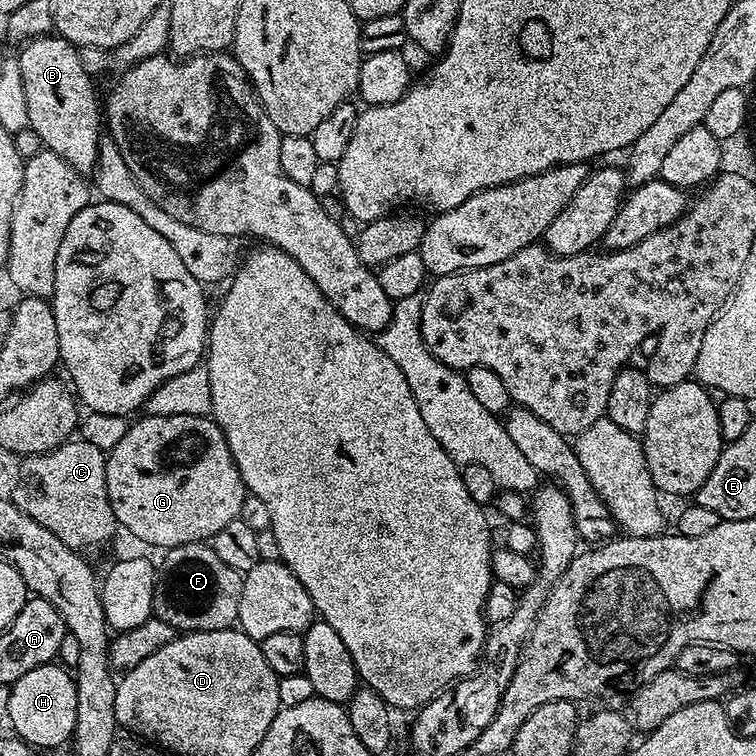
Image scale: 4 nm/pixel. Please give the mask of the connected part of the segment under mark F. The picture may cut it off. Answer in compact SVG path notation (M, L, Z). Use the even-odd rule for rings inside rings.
M211 543L183 544L177 548L169 548L163 553L164 561L159 561L154 586L154 602L152 610L156 617L176 629L177 633L213 632L233 627L238 621L238 602L242 602L243 575L234 570L234 566L226 566L218 554L214 554Z

